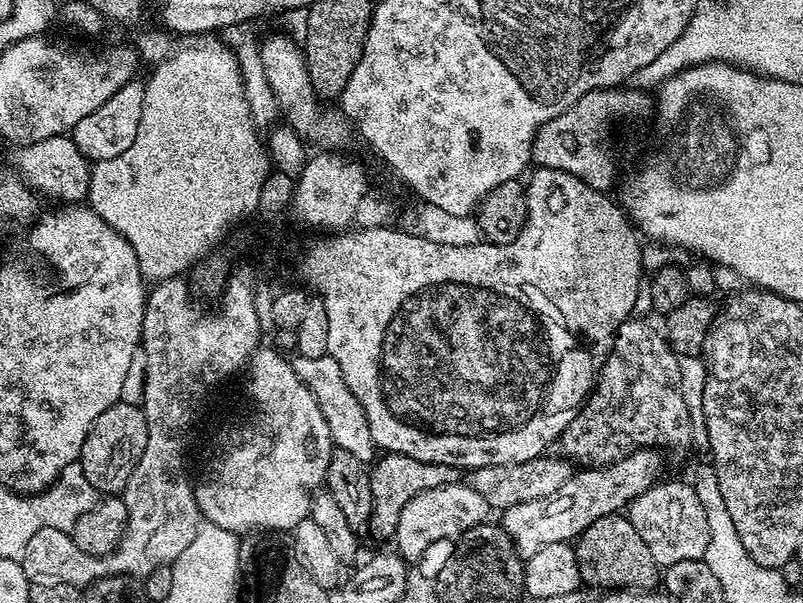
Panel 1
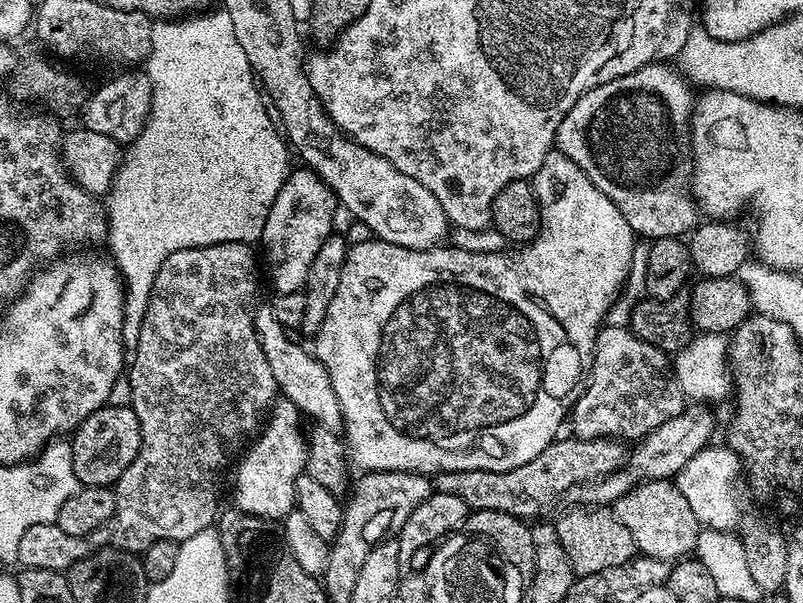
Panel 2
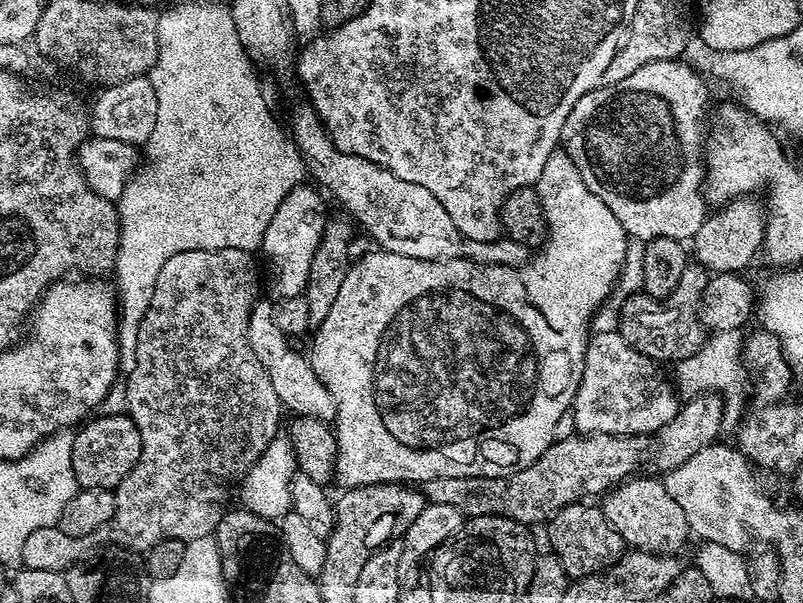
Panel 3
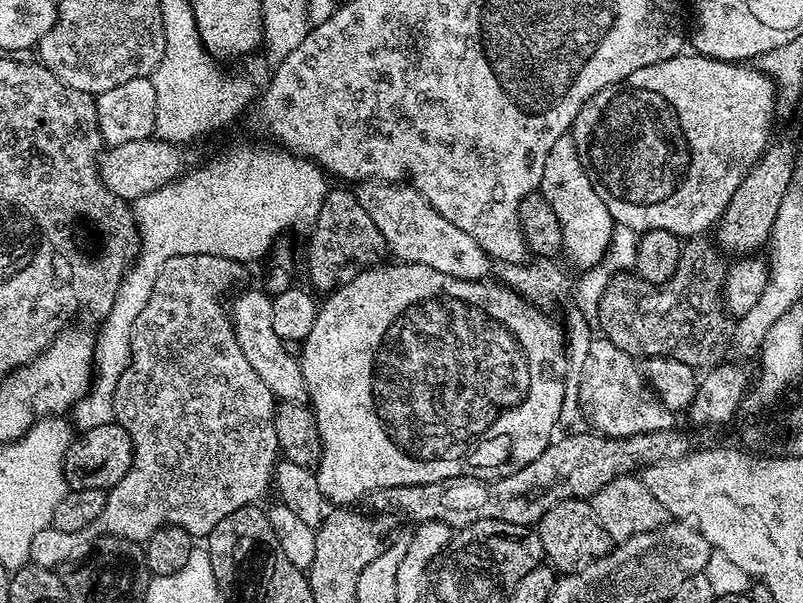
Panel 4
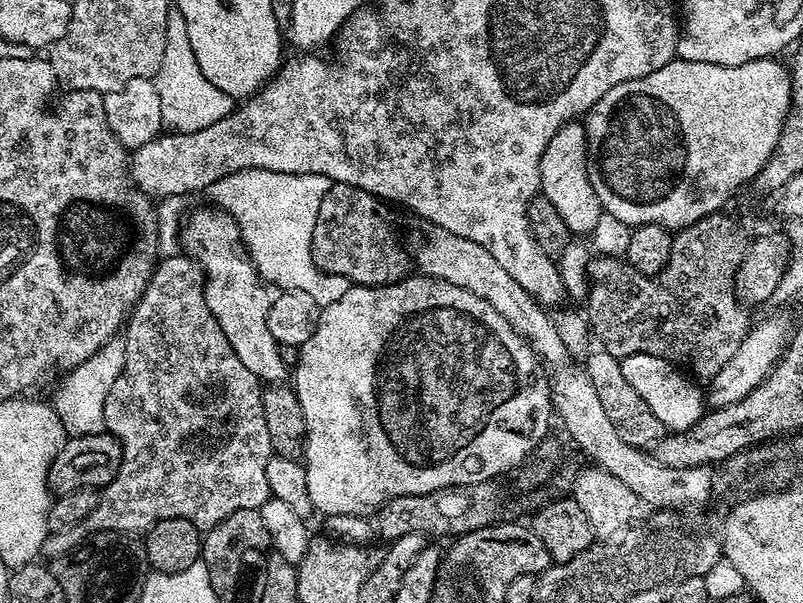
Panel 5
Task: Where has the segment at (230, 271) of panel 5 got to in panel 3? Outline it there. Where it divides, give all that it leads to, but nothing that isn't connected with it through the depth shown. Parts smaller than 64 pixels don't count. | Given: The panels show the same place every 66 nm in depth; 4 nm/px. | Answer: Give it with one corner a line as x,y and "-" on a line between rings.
267,298
257,299
248,315
248,341
266,374
270,378
270,386
274,386
274,394
278,394
281,405
289,408
289,413
298,416
317,416
319,420
331,421
336,414
336,404
330,398
326,386
316,376
316,368
300,352
291,348
289,337
284,335
272,321
273,301

